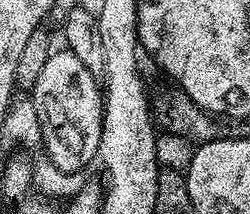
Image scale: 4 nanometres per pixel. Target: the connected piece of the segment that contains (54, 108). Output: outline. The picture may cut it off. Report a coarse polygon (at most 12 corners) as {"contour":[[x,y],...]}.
{"contour":[[70,49],[47,59],[31,96],[43,152],[88,170],[103,89]]}

